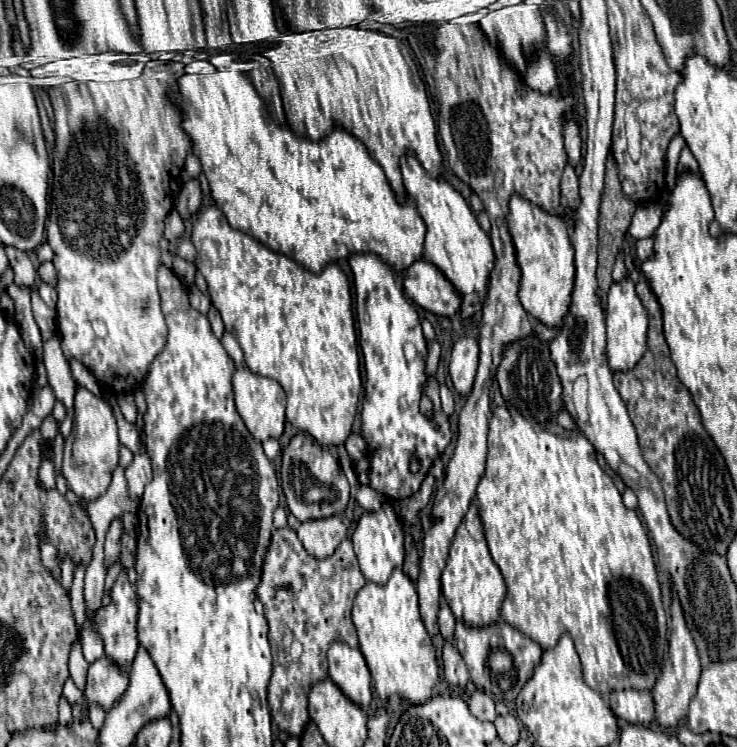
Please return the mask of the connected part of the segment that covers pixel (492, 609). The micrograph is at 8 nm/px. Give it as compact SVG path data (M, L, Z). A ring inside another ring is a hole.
M475 504L469 506L451 542L447 564L441 574L441 592L456 620L463 620L469 628L483 628L487 624L495 624L495 620L499 618L499 610L507 590L503 576L487 550L483 526Z

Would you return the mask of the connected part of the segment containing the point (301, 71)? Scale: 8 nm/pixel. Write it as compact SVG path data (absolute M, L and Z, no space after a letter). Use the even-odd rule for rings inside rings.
M335 28L335 30L315 30L315 32L291 32L291 34L279 34L275 40L271 40L271 44L263 44L263 56L271 60L273 72L279 80L279 88L281 88L281 98L283 98L283 108L285 108L285 116L289 122L289 128L303 138L321 138L325 132L329 132L333 126L341 126L343 130L351 132L353 136L357 136L365 146L369 156L385 170L387 180L391 184L391 188L397 192L397 198L401 200L401 196L405 194L405 188L401 184L401 170L399 170L399 156L401 154L415 154L415 158L423 164L423 168L431 174L431 176L441 176L441 152L437 148L437 138L435 138L435 122L431 116L431 108L429 108L429 100L425 94L425 86L419 74L419 68L415 66L409 50L405 48L405 44L393 36L385 36L381 32L375 30L361 30L361 28Z

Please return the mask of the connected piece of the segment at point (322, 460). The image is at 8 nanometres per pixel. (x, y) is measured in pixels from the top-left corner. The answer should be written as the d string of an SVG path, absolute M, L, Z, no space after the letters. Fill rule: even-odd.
M305 434L297 438L297 449L293 454L295 458L291 456L291 442L289 442L289 446L283 450L281 486L283 486L291 514L297 516L299 522L343 514L349 502L349 484L338 460L327 449Z

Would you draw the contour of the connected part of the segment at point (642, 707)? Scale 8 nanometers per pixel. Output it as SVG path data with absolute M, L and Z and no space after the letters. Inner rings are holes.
M633 688L627 690L619 690L619 692L611 692L609 704L613 708L613 712L633 724L643 724L649 726L655 722L655 702L651 696L651 690L647 692L639 692Z

